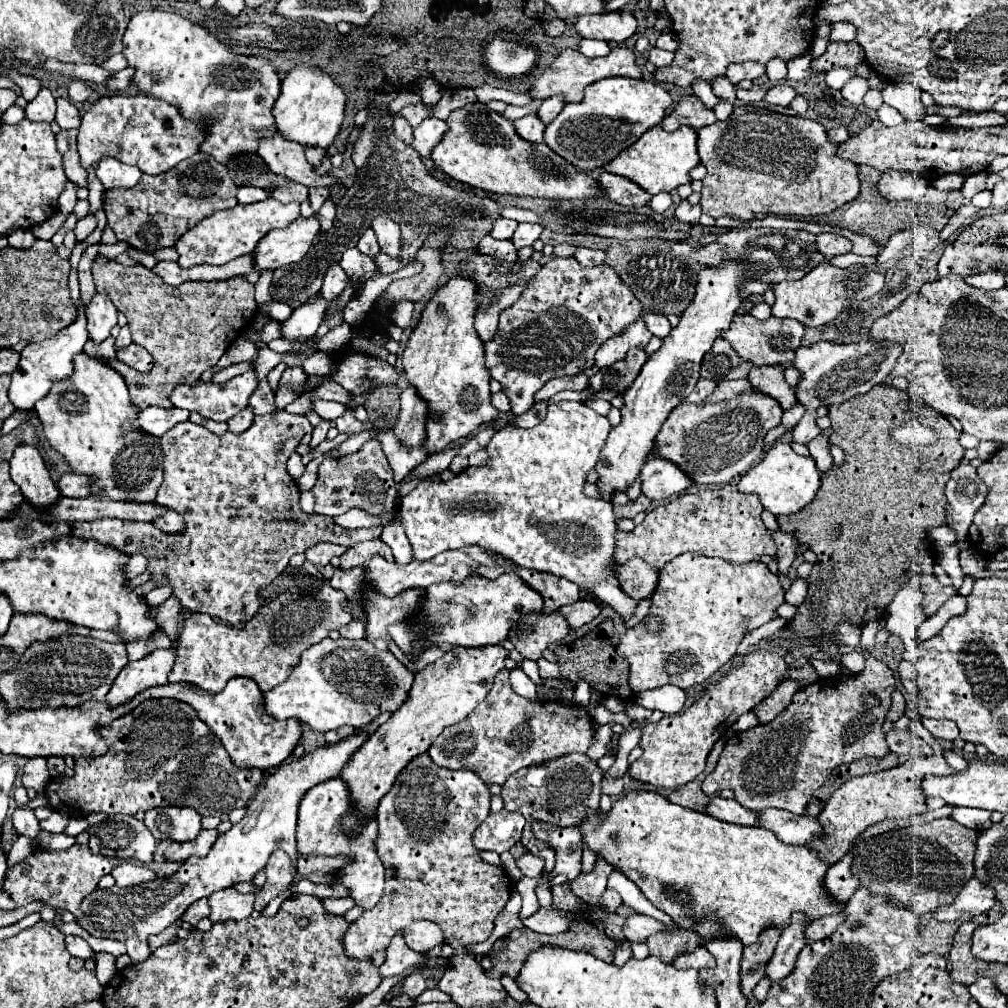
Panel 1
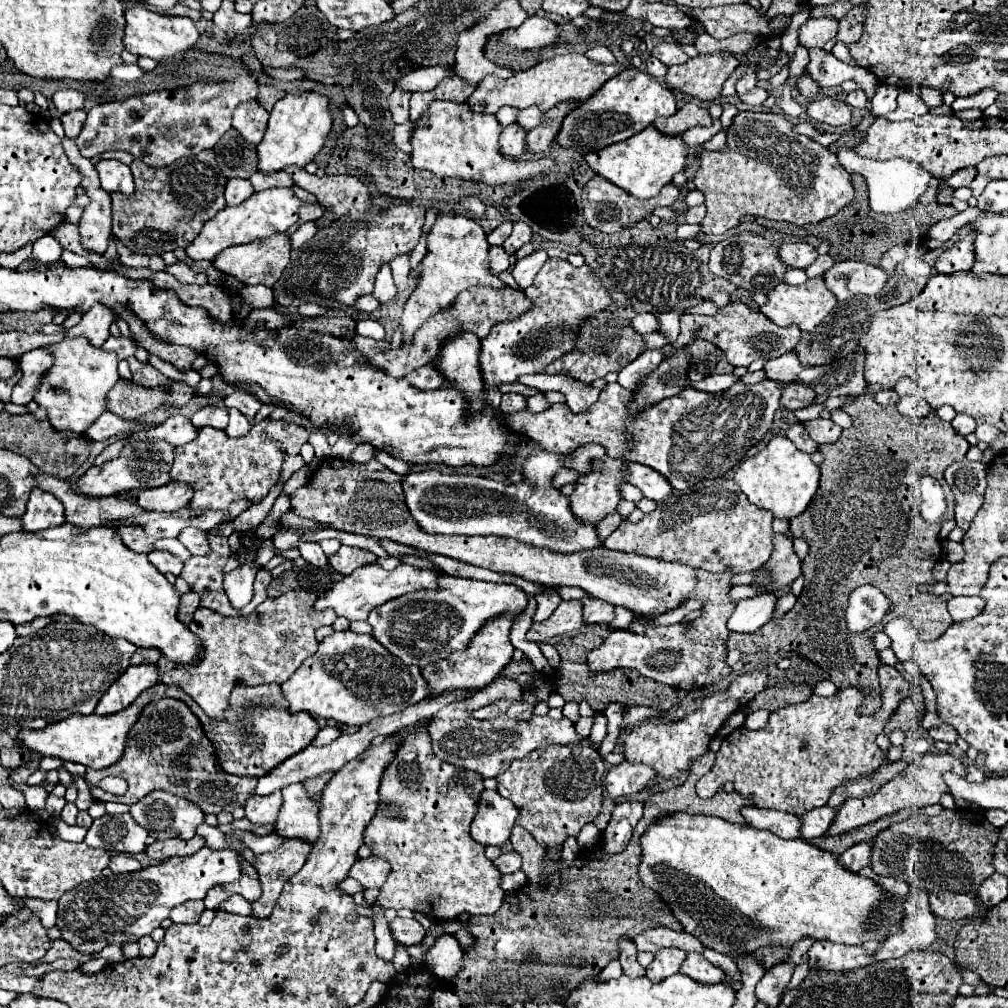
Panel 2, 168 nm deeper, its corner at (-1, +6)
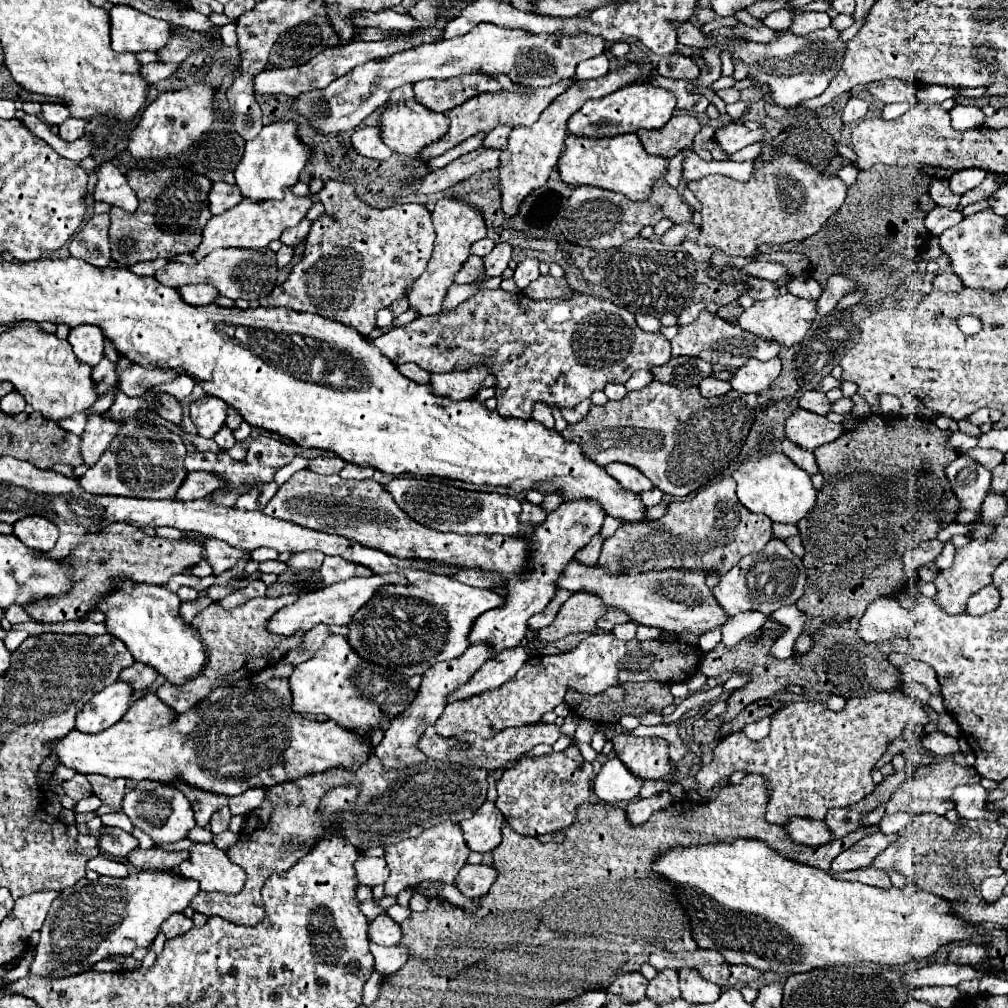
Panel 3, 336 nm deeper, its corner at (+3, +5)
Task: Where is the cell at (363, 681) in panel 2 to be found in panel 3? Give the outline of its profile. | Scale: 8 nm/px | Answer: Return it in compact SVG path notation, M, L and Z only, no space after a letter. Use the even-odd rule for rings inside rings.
M328 636L324 644L318 648L318 652L308 662L298 664L290 676L290 688L292 688L292 698L294 698L292 710L300 714L312 714L312 716L324 714L330 720L334 720L338 726L344 726L348 730L368 730L368 728L380 726L384 718L396 718L398 714L402 714L414 700L420 680L422 676L408 678L408 676L400 676L398 672L394 674L382 666L368 664L366 660L360 660L356 652L352 652L344 636Z

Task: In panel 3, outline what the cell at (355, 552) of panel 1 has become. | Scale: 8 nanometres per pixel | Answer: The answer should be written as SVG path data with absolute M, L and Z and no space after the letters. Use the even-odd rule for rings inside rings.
M326 556L324 564L320 568L320 574L324 578L324 584L348 580L348 578L354 578L354 576L372 576L372 572L368 568L352 564L344 558L338 558L338 556Z

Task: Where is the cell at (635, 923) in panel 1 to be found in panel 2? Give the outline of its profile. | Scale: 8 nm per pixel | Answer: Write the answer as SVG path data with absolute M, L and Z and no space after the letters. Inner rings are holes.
M652 927L642 931L640 935L634 937L634 943L638 951L650 951L656 953L662 947L680 947L684 951L700 951L702 953L702 943L686 933L686 931L674 931L670 927Z

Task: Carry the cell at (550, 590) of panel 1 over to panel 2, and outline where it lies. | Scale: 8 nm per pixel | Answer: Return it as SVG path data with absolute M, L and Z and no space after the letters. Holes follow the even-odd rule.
M546 587L542 593L536 593L534 599L536 599L536 603L538 603L534 621L544 621L544 619L548 619L548 617L556 611L556 607L562 603L562 597L560 597L560 593L558 593L556 587Z

